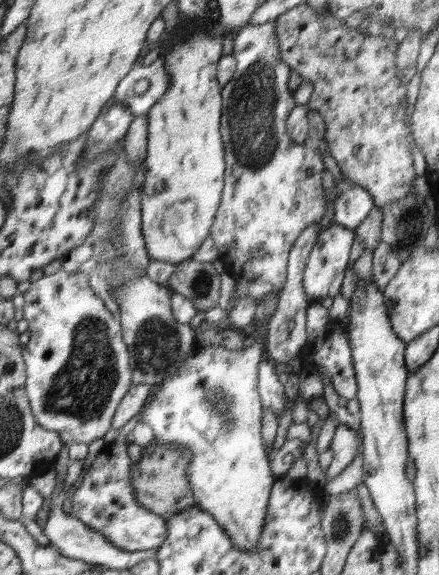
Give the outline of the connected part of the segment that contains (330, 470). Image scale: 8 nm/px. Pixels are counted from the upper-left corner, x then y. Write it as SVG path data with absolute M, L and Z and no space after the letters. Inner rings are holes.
M340 423L337 424L330 448L333 452L333 459L325 471L327 482L334 476L338 476L338 473L342 472L360 451L363 442L359 439L358 433L360 432Z

